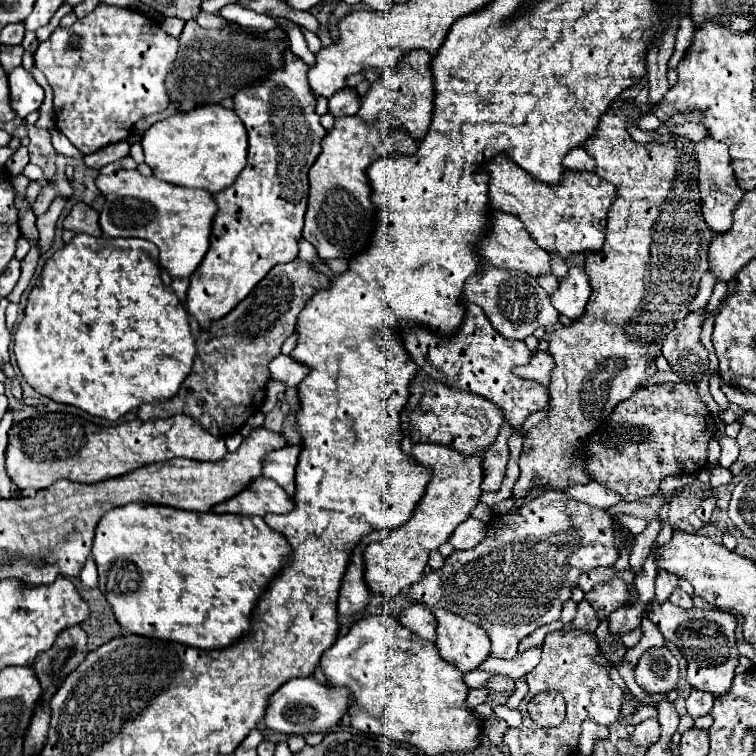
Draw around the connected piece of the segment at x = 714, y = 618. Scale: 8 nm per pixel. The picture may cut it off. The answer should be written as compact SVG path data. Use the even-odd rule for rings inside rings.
M671 601L665 603L649 603L647 607L649 619L661 631L665 641L675 643L687 659L687 683L693 689L707 691L711 695L723 695L729 691L731 681L735 677L735 667L739 659L737 641L735 641L735 617L721 609L681 609Z

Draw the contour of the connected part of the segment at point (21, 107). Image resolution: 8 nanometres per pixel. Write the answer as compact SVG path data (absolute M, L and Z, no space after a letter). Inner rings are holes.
M15 67L9 73L9 87L11 87L11 107L17 111L19 117L25 117L31 111L39 109L43 101L43 89L35 83L33 75L27 69Z

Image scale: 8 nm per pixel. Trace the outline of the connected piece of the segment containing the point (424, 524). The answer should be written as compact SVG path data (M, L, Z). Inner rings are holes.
M415 443L411 455L417 459L419 465L429 467L433 475L427 483L425 495L421 497L421 501L413 511L413 517L401 527L393 529L389 537L385 537L383 541L367 545L363 553L365 583L369 585L369 591L373 595L395 597L401 591L405 591L405 587L423 579L429 551L445 543L455 531L455 527L463 523L471 515L471 509L479 503L479 495L481 495L479 485L483 481L483 469L481 469L483 455L465 459L459 451L435 443Z

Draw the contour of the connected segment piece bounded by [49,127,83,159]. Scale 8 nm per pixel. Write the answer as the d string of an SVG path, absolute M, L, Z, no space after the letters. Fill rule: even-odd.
M51 127L49 133L51 133L51 143L53 143L53 147L55 147L57 153L61 153L61 155L65 155L65 157L77 157L77 159L83 159L83 155L69 143L69 139L67 139L59 129Z

